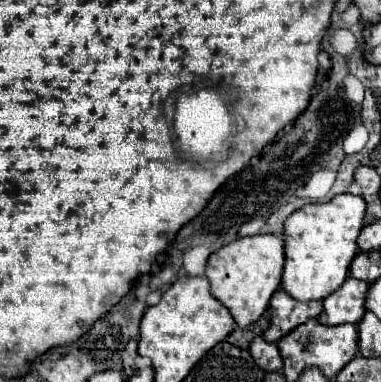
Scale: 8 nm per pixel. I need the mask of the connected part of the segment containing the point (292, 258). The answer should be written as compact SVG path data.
M349 192L335 196L325 204L305 204L303 208L295 210L285 220L285 270L281 278L281 288L291 294L295 300L323 300L327 294L339 290L349 274L349 266L357 254L357 238L363 228L365 218L365 200L361 196L353 196Z

